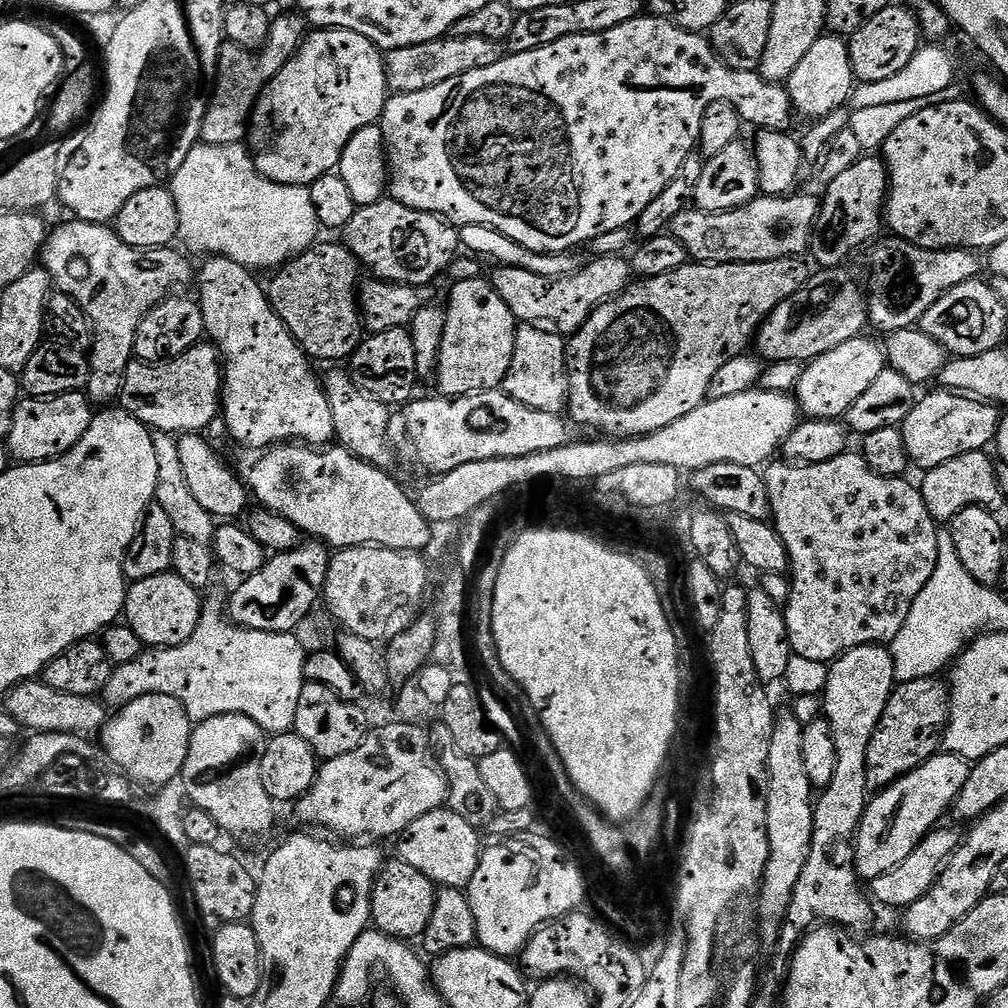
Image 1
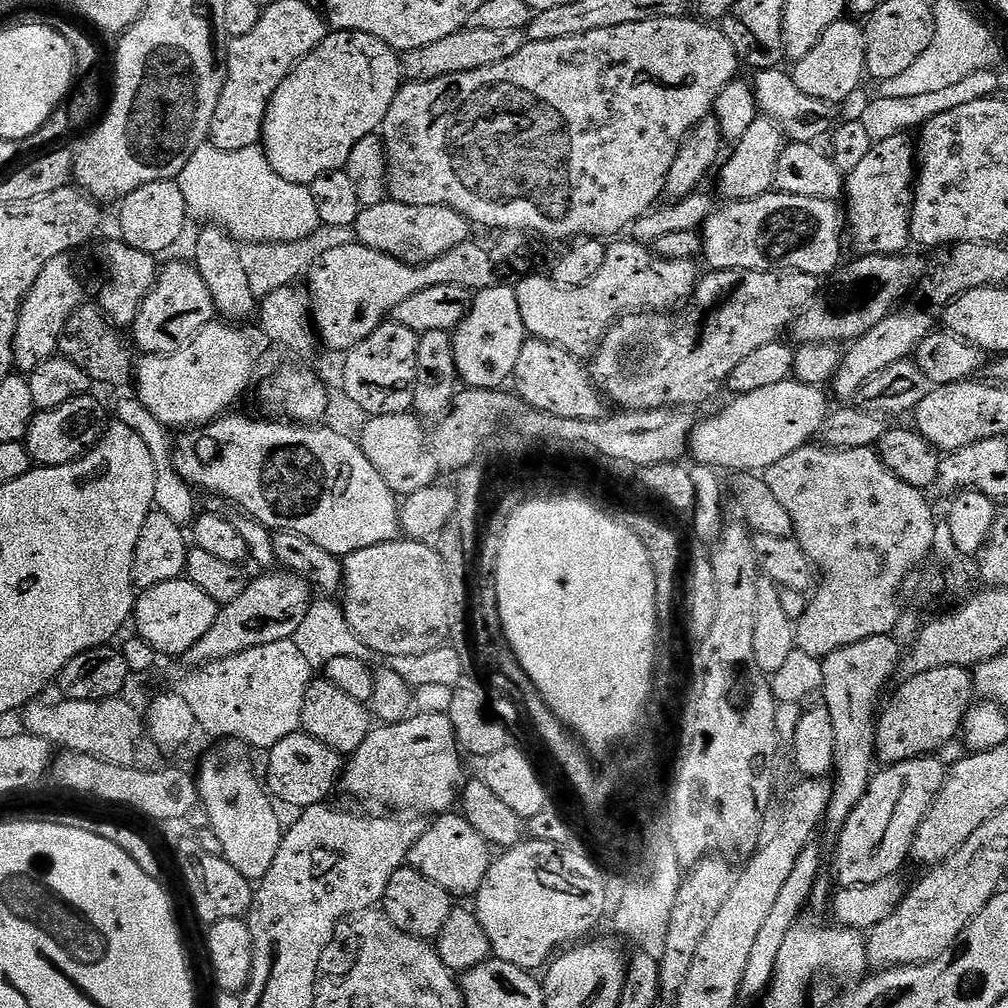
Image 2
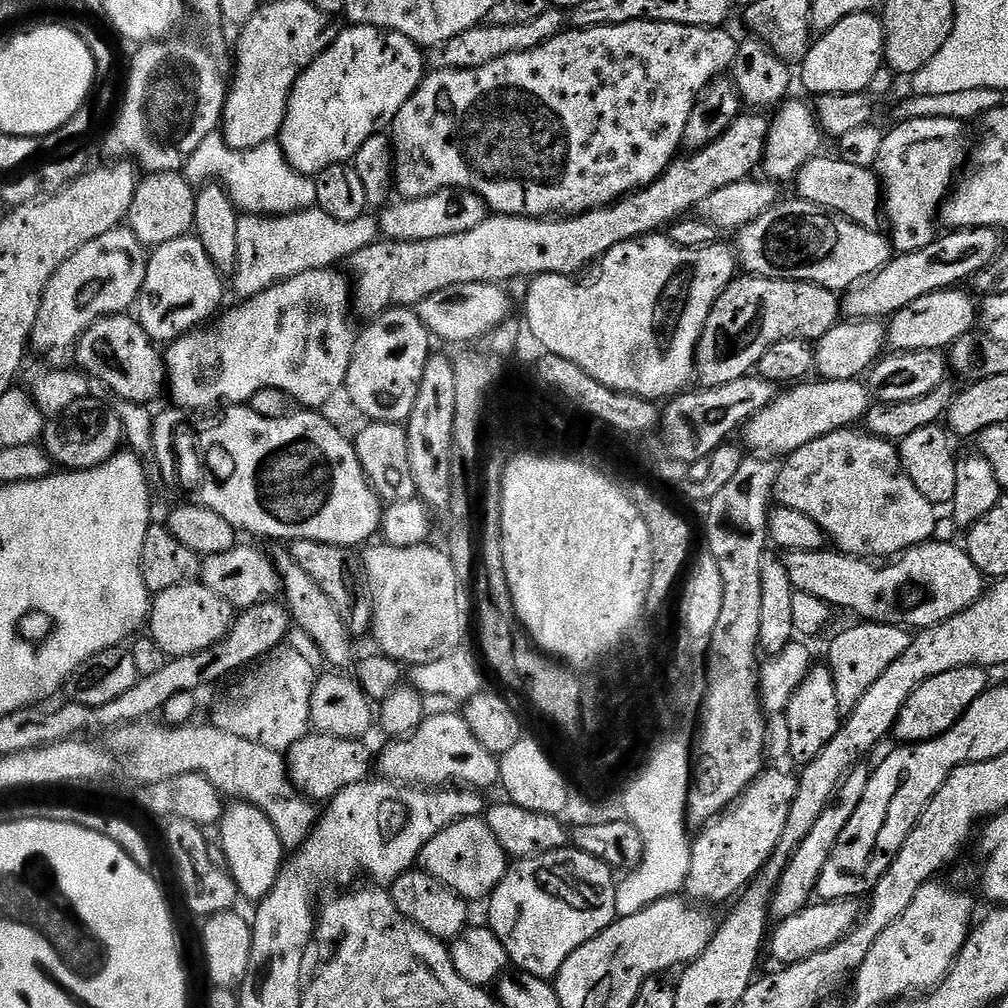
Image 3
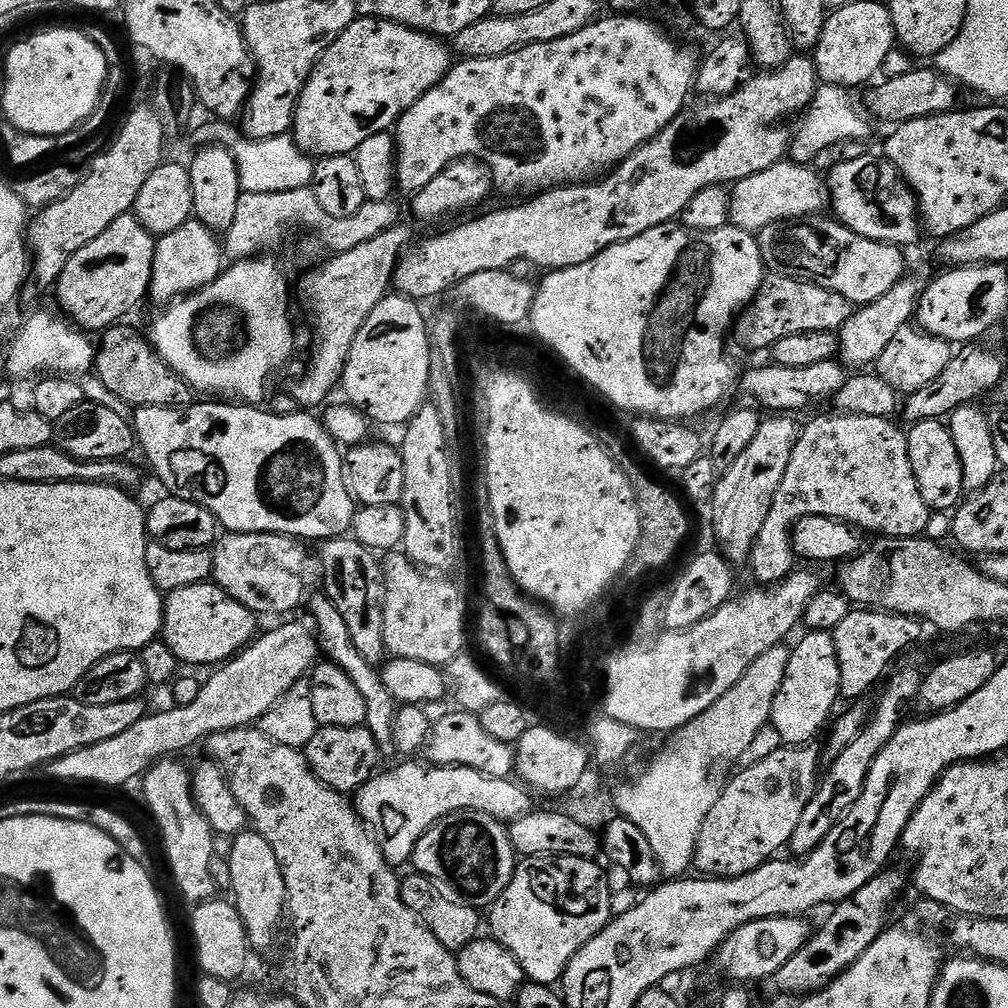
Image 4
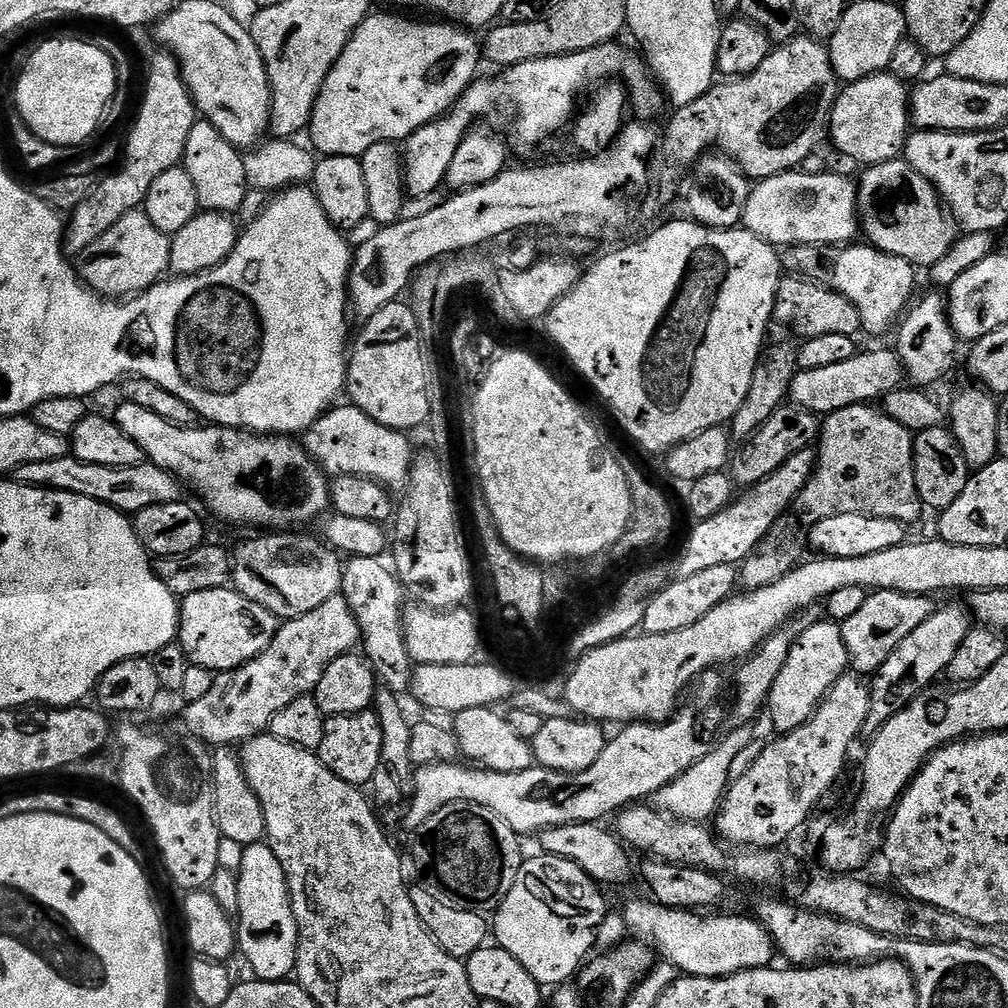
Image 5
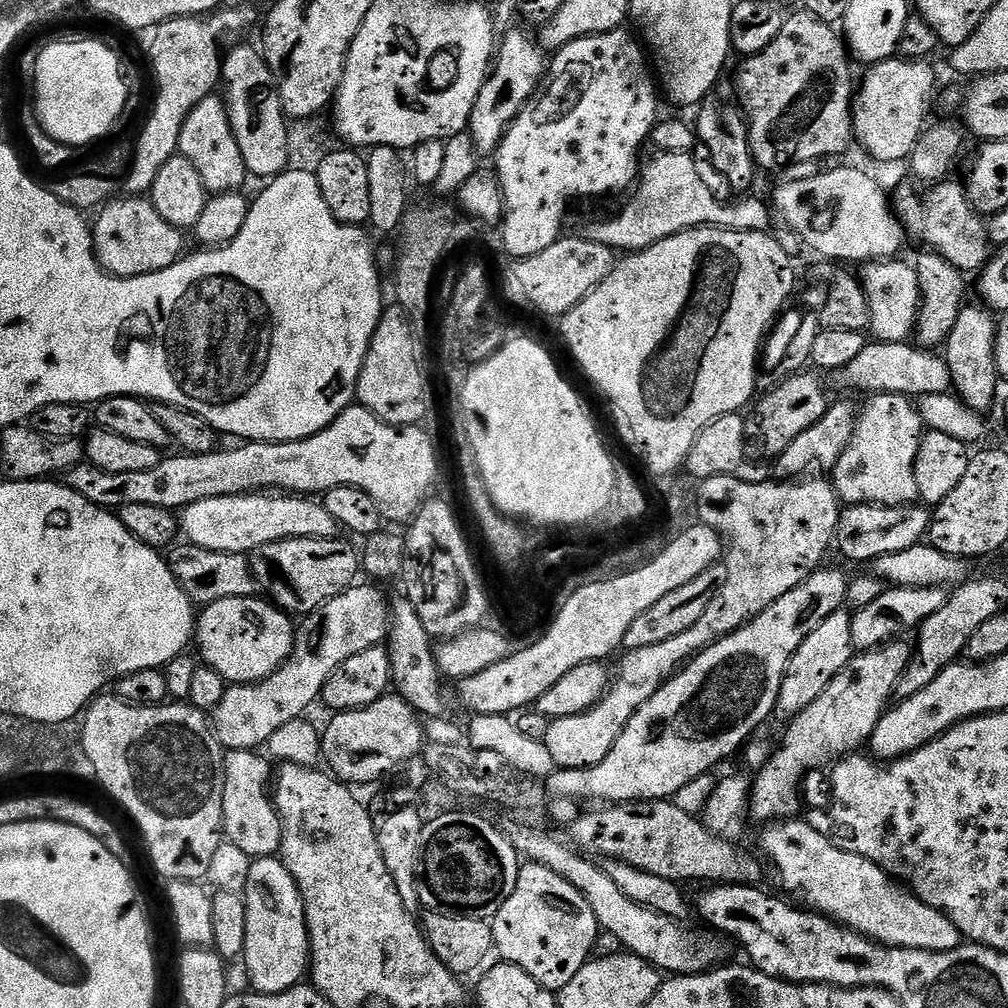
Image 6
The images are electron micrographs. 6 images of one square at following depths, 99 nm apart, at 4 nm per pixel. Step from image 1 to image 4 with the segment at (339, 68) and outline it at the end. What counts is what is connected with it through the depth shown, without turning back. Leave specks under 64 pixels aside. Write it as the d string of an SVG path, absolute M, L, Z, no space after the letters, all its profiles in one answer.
M358 18L320 55L302 90L296 107L296 144L313 158L354 154L366 138L395 129L400 115L410 110L410 106L414 106L414 102L418 102L418 98L422 98L431 88L438 86L453 63L453 53L443 39L389 20Z

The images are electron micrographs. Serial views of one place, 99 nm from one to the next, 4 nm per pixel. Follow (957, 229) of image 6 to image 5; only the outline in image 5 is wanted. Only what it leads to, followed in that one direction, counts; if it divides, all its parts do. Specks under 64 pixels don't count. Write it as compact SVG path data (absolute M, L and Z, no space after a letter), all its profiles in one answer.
M903 158L867 165L863 172L864 181L859 181L858 184L858 216L862 221L863 239L879 252L894 254L898 258L910 261L913 266L936 264L938 258L942 258L942 254L950 250L954 233L953 225L946 215L946 209L940 195L936 193L935 186L929 184L925 176L915 172Z

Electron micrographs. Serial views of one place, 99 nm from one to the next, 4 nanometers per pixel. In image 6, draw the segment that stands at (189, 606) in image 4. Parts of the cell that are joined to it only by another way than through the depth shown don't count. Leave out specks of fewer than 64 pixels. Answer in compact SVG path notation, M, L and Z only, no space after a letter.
M256 596L218 598L218 602L203 605L195 617L194 648L195 644L197 648L195 651L198 653L199 659L207 667L218 670L218 674L222 674L222 678L227 680L229 685L257 684L259 680L265 680L284 665L296 641L297 625L294 623L293 617L267 599L264 599L265 601L260 599Z

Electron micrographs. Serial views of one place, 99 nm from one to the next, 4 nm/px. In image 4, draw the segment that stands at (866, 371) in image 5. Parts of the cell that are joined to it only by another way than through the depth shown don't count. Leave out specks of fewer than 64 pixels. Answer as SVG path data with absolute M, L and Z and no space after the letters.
M836 360L818 362L815 366L778 366L769 363L768 368L752 368L741 375L738 380L739 391L744 391L753 405L761 404L772 414L797 414L803 408L812 408L823 400L831 401L842 390L846 379L846 369L843 363Z

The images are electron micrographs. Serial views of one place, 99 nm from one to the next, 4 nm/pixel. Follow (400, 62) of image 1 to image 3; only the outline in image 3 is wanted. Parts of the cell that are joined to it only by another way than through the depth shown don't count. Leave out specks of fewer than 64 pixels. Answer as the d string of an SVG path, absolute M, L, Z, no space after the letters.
M549 6L546 14L533 18L531 22L522 22L522 26L494 26L485 22L478 25L477 28L457 34L455 38L450 38L450 42L442 42L442 46L427 49L426 64L429 69L437 72L474 70L478 66L486 66L503 56L537 48L539 44L545 44L550 38L565 31L565 28L565 13L555 6Z

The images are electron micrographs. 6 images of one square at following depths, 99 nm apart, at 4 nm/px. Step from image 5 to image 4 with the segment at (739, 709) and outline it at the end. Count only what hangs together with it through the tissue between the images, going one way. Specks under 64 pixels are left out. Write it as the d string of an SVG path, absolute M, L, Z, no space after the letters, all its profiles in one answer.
M424 762L400 763L404 764L393 772L381 771L354 793L354 807L360 821L371 832L386 862L393 866L407 865L422 834L457 814L481 812L495 820L511 822L533 811L533 793L515 779L490 778L462 766L441 768Z

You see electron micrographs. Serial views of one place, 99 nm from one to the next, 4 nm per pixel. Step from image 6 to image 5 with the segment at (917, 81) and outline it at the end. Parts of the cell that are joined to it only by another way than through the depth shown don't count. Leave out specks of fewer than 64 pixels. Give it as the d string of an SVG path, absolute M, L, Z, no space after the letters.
M885 70L877 76L853 80L839 89L832 103L830 144L850 155L857 165L867 166L897 159L910 135L910 88Z

